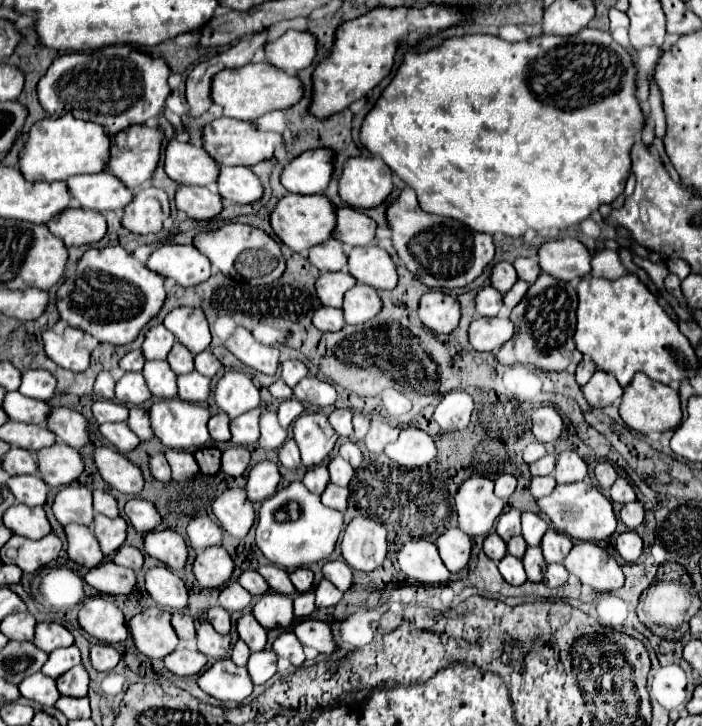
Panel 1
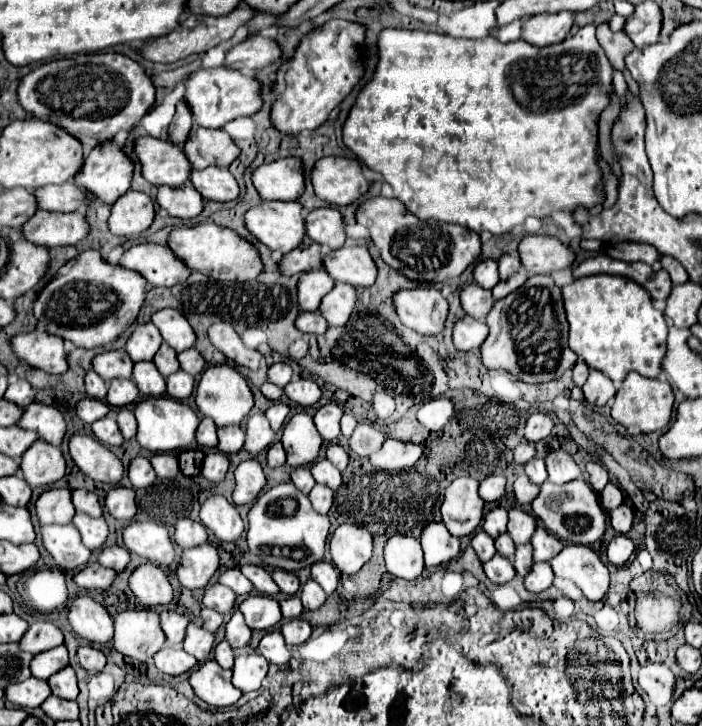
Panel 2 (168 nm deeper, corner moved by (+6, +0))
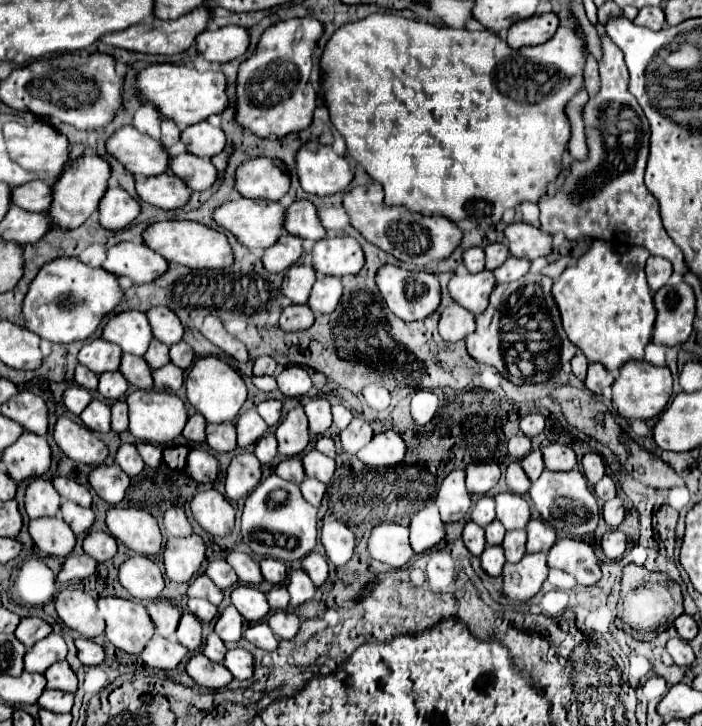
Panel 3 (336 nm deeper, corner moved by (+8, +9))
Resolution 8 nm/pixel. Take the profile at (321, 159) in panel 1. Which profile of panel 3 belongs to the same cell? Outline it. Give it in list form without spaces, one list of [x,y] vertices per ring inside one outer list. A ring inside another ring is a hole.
[[[256,157],[236,169],[234,189],[246,199],[280,201],[290,189],[290,177],[268,157]]]

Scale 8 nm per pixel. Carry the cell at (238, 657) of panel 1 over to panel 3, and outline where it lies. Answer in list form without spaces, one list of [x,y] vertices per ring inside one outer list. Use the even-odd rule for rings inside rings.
[[[210,633],[210,635],[206,637],[206,641],[204,641],[204,649],[202,649],[202,653],[204,653],[210,661],[220,663],[220,661],[224,659],[224,653],[226,653],[224,641],[222,641],[216,633]]]

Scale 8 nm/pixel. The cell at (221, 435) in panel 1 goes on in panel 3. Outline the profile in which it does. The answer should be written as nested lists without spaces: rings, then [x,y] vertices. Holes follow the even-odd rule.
[[[194,413],[192,417],[188,417],[188,423],[182,431],[182,435],[188,439],[188,441],[194,441],[194,443],[204,443],[204,417],[200,417],[200,413]]]

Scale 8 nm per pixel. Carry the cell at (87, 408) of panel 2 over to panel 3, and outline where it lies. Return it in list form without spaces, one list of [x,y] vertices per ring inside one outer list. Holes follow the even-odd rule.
[[[72,385],[72,387],[68,387],[68,389],[64,391],[64,405],[66,405],[66,409],[68,409],[72,415],[76,415],[76,417],[84,411],[84,407],[86,407],[90,401],[92,401],[92,395],[90,395],[86,389],[80,389],[80,387],[76,387],[76,385]]]

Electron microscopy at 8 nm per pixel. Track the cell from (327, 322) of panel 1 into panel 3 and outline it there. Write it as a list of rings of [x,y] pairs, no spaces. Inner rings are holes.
[[[288,305],[282,309],[278,327],[282,331],[302,331],[314,323],[314,313],[306,305]]]

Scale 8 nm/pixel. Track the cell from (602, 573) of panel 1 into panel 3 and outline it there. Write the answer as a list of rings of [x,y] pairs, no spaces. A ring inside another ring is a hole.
[[[558,539],[548,551],[548,567],[574,575],[580,585],[594,585],[602,575],[594,549],[578,539]]]

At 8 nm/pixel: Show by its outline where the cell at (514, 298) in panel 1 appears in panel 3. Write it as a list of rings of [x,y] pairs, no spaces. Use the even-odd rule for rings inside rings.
[[[508,257],[498,269],[494,269],[494,277],[498,283],[510,283],[510,281],[518,281],[520,277],[524,277],[530,269],[530,261],[528,259],[518,259],[518,257]]]

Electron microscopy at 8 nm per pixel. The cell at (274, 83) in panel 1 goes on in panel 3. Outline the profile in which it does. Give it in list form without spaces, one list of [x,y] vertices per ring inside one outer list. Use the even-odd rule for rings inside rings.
[[[150,65],[136,75],[140,103],[154,105],[166,119],[174,121],[180,129],[196,125],[214,113],[222,113],[228,105],[226,99],[226,77],[220,71],[198,73],[184,65]]]

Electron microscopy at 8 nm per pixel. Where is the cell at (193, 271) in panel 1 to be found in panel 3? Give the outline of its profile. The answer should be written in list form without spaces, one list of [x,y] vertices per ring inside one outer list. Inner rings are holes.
[[[118,243],[108,249],[102,267],[116,277],[126,277],[132,283],[140,285],[160,277],[168,269],[168,263],[142,243]]]

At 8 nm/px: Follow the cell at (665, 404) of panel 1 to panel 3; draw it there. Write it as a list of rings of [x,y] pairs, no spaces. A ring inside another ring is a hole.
[[[630,359],[622,365],[618,379],[612,385],[614,391],[614,403],[618,407],[618,413],[626,419],[640,417],[640,419],[652,419],[662,413],[666,407],[670,395],[672,395],[672,375],[668,367],[656,367],[650,365],[644,359]]]

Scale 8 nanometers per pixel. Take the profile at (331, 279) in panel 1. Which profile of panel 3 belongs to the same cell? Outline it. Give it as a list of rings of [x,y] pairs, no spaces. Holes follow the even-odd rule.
[[[292,265],[286,271],[286,277],[282,281],[282,295],[286,295],[292,303],[304,303],[308,301],[308,293],[316,281],[316,271],[310,265]]]

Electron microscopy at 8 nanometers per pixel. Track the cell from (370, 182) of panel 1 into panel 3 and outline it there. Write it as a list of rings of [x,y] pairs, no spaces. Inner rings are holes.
[[[304,143],[296,153],[296,173],[302,189],[310,195],[334,195],[354,179],[350,165],[320,143]]]

